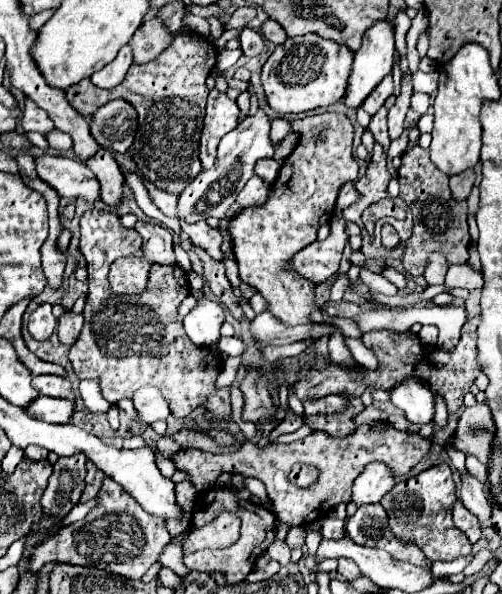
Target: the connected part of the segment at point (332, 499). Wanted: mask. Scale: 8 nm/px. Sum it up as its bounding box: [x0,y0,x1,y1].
[171,422,431,526]

